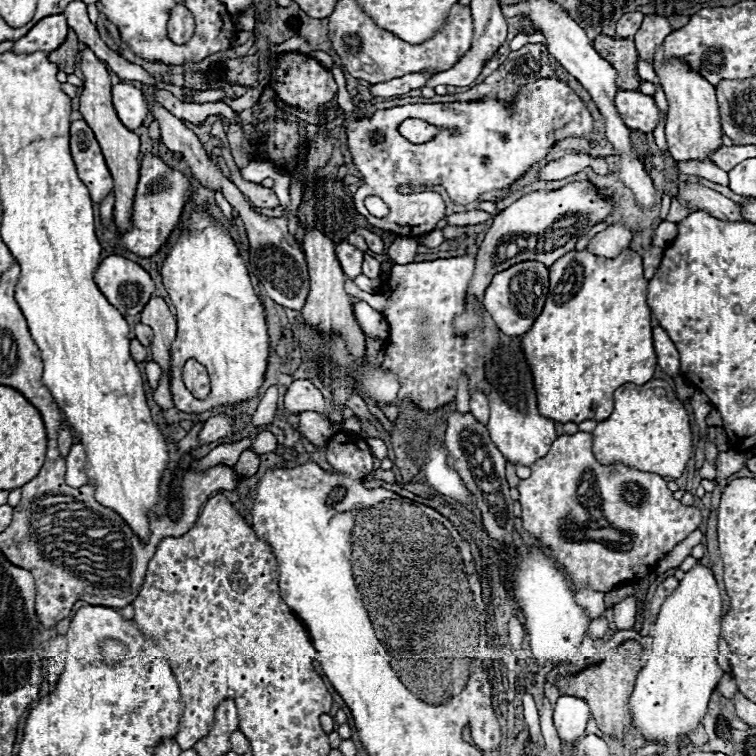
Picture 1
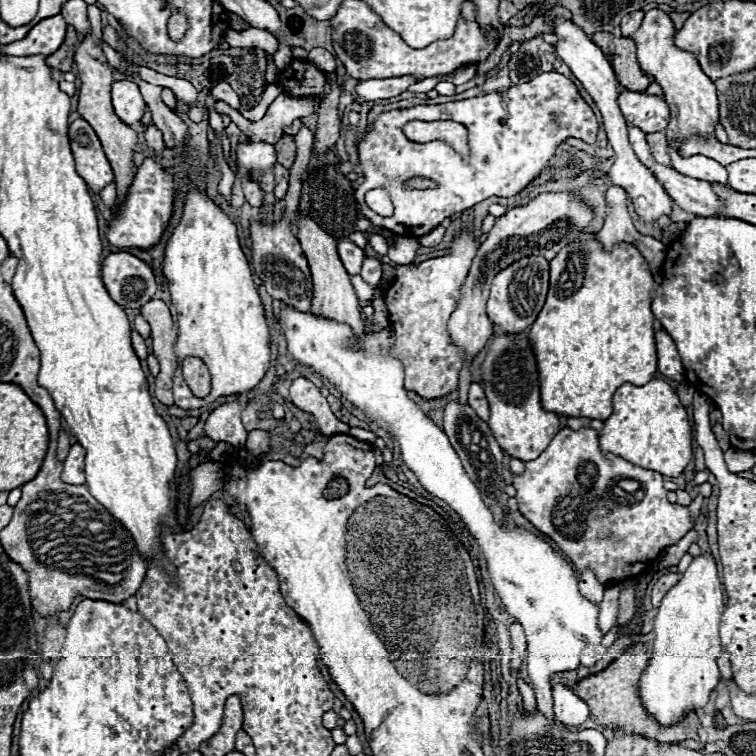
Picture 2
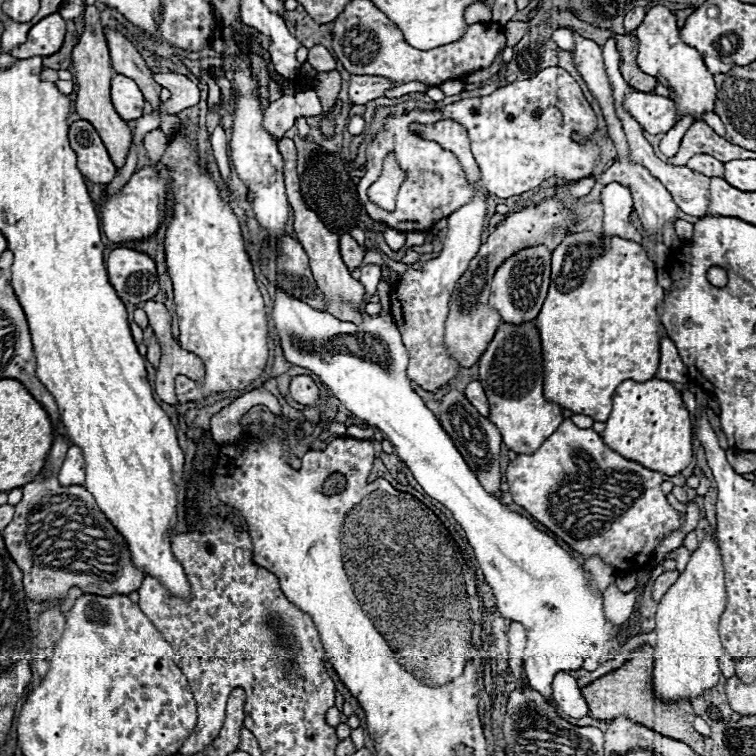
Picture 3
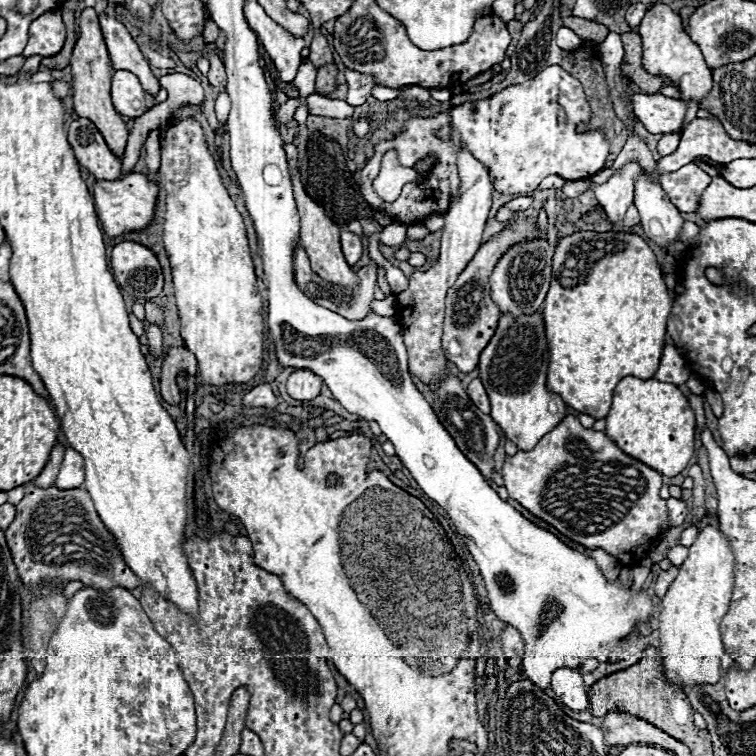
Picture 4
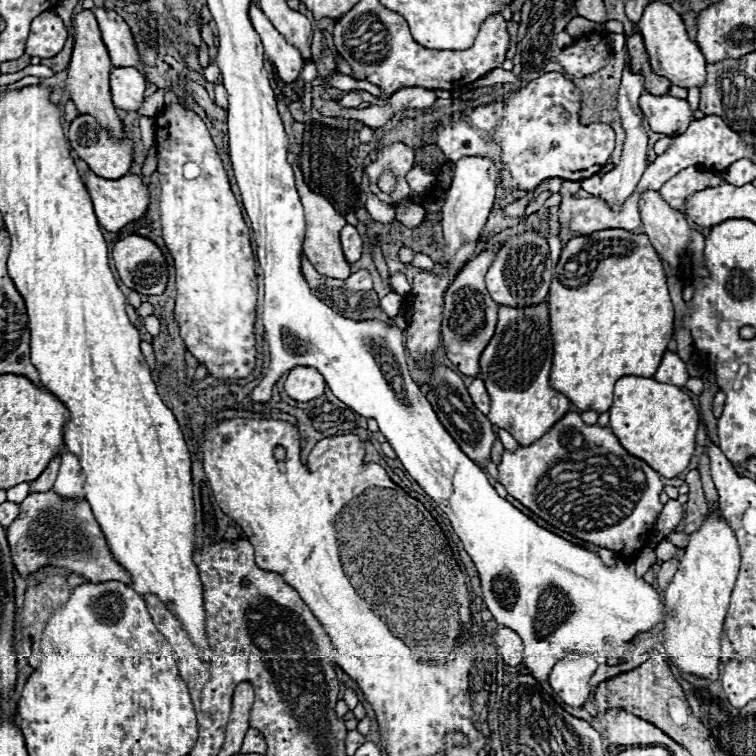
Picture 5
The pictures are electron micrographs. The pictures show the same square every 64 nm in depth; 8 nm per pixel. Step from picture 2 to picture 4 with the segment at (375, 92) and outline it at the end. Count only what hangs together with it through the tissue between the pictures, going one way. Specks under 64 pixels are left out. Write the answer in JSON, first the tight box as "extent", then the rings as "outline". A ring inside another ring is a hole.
{"extent":[344,70,382,106],"outline":[[[344,70],[346,82],[348,82],[348,98],[346,102],[350,106],[362,106],[366,102],[368,96],[372,96],[372,88],[382,86],[374,76],[366,76],[360,72],[352,72],[352,70]]]}

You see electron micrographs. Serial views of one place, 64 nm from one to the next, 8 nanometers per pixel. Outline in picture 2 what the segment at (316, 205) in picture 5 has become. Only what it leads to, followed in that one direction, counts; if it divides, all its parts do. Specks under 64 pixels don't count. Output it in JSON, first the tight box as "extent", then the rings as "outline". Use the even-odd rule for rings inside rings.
{"extent":[276,136,364,336],"outline":[[[282,136],[276,144],[276,152],[278,152],[278,164],[282,164],[284,168],[292,168],[294,158],[296,158],[296,144],[292,136]],[[298,214],[298,240],[302,244],[306,258],[308,258],[310,272],[312,272],[312,284],[314,284],[314,300],[312,300],[312,306],[308,312],[314,316],[320,316],[320,318],[348,324],[356,336],[362,336],[364,334],[364,320],[360,316],[358,296],[356,296],[356,290],[350,282],[348,272],[344,270],[344,266],[340,262],[340,256],[336,250],[336,240],[330,234],[326,234],[312,218],[300,216],[300,214]]]}

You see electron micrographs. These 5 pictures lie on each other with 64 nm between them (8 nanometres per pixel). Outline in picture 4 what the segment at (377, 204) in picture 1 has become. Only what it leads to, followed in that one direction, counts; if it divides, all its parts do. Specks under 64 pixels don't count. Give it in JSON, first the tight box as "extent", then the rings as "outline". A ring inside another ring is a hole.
{"extent":[372,156,422,202],"outline":[[[384,156],[382,160],[382,168],[378,178],[372,182],[372,188],[376,190],[376,194],[384,200],[384,202],[394,202],[400,196],[400,190],[404,184],[420,180],[422,176],[412,170],[412,168],[402,168],[398,164],[390,164],[388,158]]]}

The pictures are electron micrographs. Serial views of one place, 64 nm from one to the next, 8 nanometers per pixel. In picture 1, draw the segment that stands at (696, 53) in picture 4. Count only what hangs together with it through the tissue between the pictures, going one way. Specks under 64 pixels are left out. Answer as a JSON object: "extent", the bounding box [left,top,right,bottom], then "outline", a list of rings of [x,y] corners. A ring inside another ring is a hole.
{"extent":[634,14,722,162],"outline":[[[648,14],[640,26],[640,30],[634,36],[634,44],[638,48],[638,56],[646,62],[652,62],[654,50],[664,42],[664,38],[672,32],[670,22],[662,16]],[[678,60],[662,66],[658,70],[658,78],[668,100],[666,140],[670,146],[670,156],[678,162],[710,160],[710,156],[722,146],[722,126],[714,86],[708,84],[700,74],[692,74]]]}

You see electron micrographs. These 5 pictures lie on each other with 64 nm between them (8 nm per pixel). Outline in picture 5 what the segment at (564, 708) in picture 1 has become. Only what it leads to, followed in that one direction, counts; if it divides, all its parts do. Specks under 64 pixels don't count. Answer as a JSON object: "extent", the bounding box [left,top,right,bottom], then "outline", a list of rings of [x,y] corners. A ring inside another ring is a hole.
{"extent":[548,656,598,708],"outline":[[[570,656],[560,660],[548,682],[552,690],[572,708],[582,708],[590,694],[590,676],[598,668],[598,662],[590,656]]]}

